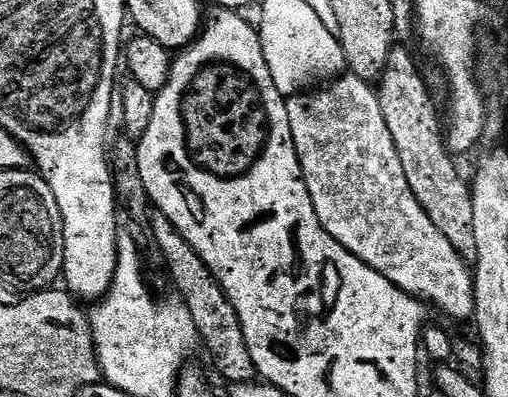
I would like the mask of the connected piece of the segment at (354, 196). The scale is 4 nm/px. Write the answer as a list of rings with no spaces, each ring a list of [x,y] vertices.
[[[344,75],[333,80],[327,87],[297,93],[296,96],[287,98],[287,102],[288,118],[292,128],[292,142],[300,160],[300,170],[304,173],[304,182],[310,191],[314,211],[318,215],[324,230],[338,243],[342,243],[342,247],[350,250],[355,257],[362,259],[362,263],[366,263],[374,271],[378,271],[386,279],[390,279],[390,283],[398,286],[403,293],[409,293],[412,297],[427,303],[429,306],[437,305],[448,317],[471,318],[475,307],[473,270],[470,268],[469,262],[456,254],[456,248],[450,243],[450,239],[446,239],[446,235],[442,235],[442,231],[438,231],[438,227],[434,227],[434,223],[430,223],[430,215],[426,215],[426,211],[420,206],[418,199],[414,199],[414,191],[410,191],[410,183],[406,183],[406,171],[402,171],[402,159],[398,159],[394,139],[390,139],[390,127],[386,127],[386,119],[382,119],[379,92],[369,82],[363,81],[361,77]]]

